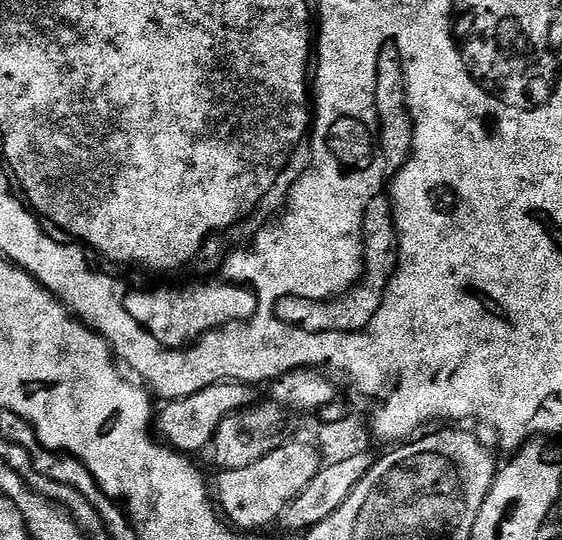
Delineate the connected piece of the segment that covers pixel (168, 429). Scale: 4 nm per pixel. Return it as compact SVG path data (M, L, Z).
M216 382L186 398L174 398L166 401L165 407L162 410L160 407L155 418L159 434L161 426L162 435L160 434L160 437L172 449L180 450L190 456L196 455L196 450L203 449L205 445L208 447L214 441L214 435L225 418L249 408L244 408L244 406L249 406L256 400L257 390L256 385L248 382Z

